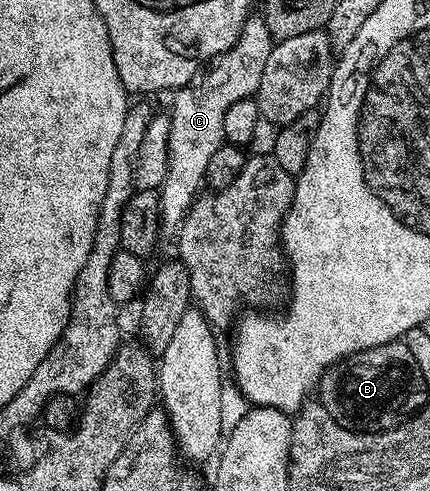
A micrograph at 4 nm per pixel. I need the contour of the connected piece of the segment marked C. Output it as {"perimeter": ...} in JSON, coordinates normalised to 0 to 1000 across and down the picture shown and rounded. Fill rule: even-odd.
{"perimeter":[[[579,33],[549,88],[463,153],[453,173],[421,175],[407,185],[402,200],[409,202],[395,222],[400,251],[391,271],[391,348],[381,373],[367,381],[372,448],[384,470],[407,470],[426,454],[451,405],[467,393],[465,377],[477,377],[488,318],[523,295],[526,226],[535,222],[535,212],[553,212],[553,204],[593,193],[609,171],[609,147],[619,138],[619,122],[628,122],[635,92],[628,57],[612,35]]]}

